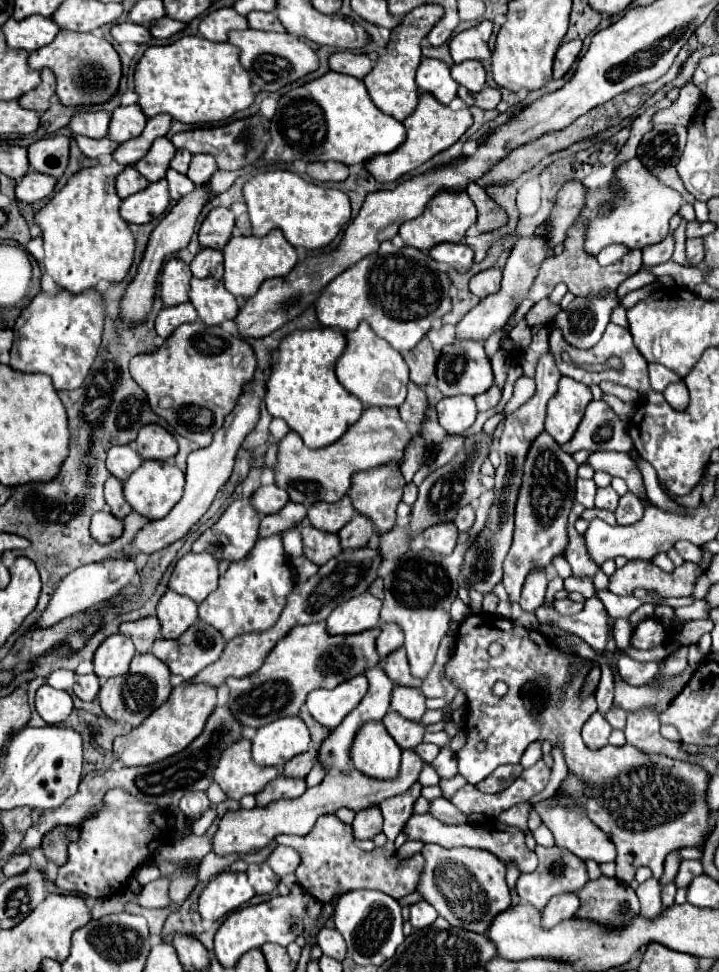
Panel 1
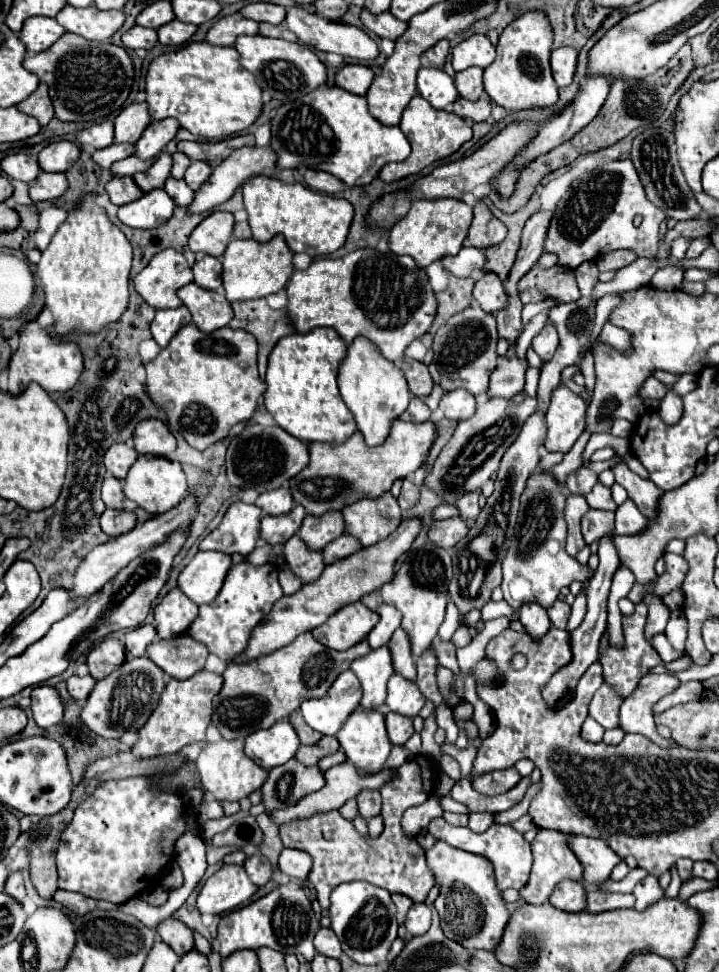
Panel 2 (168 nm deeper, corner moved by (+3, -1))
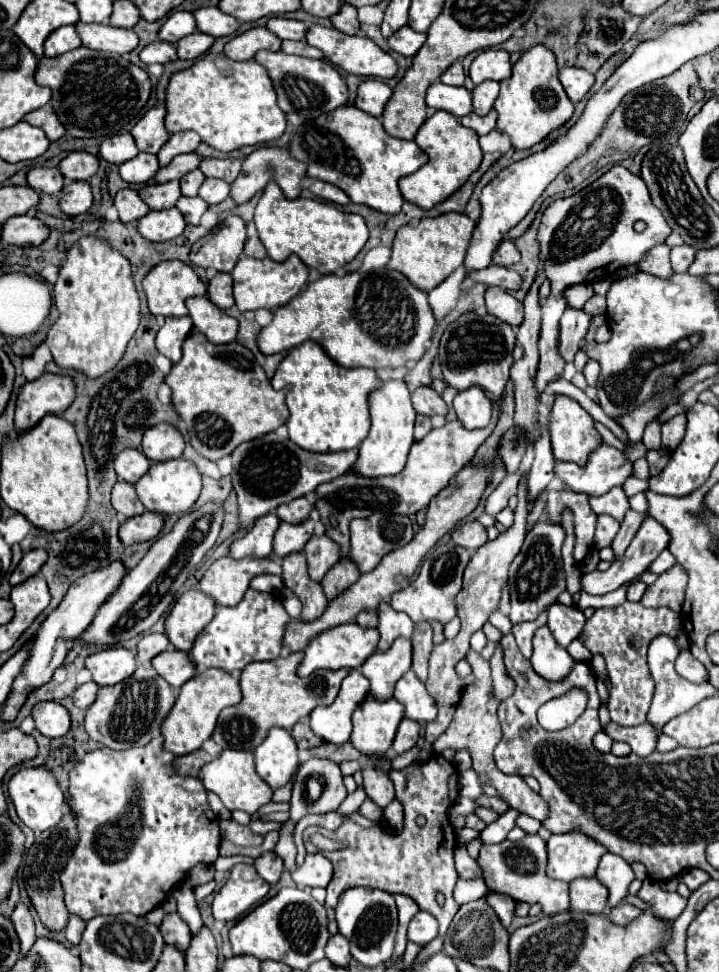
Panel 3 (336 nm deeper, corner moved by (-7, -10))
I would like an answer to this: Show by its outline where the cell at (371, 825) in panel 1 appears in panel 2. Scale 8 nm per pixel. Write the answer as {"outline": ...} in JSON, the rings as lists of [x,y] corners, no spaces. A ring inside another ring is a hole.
{"outline":[[[361,791],[361,795],[357,795],[357,805],[359,805],[359,815],[365,821],[369,821],[371,817],[377,817],[381,813],[379,791]]]}

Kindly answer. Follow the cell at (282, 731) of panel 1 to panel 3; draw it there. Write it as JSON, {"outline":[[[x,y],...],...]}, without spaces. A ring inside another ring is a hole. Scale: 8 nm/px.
{"outline":[[[271,728],[263,744],[255,748],[257,774],[273,790],[285,786],[299,766],[299,750],[293,736],[283,728]]]}

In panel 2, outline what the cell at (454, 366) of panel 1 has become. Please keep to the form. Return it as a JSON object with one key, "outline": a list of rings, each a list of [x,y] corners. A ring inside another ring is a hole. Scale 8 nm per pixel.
{"outline":[[[467,307],[465,311],[453,315],[435,335],[433,351],[435,357],[429,365],[433,381],[443,391],[465,389],[471,395],[487,393],[489,375],[497,367],[497,329],[491,313],[485,313],[481,307]]]}

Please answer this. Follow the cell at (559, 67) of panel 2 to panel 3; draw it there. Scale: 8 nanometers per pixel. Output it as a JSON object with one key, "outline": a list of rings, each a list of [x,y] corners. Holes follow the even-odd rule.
{"outline":[[[573,66],[561,68],[559,80],[561,80],[561,84],[573,104],[581,102],[585,98],[585,94],[591,90],[591,86],[595,84],[595,76],[591,72],[581,70],[581,68],[573,68]]]}

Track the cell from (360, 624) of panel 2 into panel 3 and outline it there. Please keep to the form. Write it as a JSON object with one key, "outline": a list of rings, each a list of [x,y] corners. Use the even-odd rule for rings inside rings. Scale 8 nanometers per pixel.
{"outline":[[[355,622],[339,624],[329,630],[319,632],[315,638],[309,640],[309,644],[303,648],[303,660],[297,668],[297,676],[307,678],[315,670],[341,670],[341,668],[359,668],[377,648],[379,632],[375,628],[361,628]]]}

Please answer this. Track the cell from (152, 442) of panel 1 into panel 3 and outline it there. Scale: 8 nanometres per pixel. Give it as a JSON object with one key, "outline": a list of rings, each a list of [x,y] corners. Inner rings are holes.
{"outline":[[[167,422],[151,426],[143,436],[143,454],[153,462],[181,458],[183,448],[185,440],[181,432]]]}

